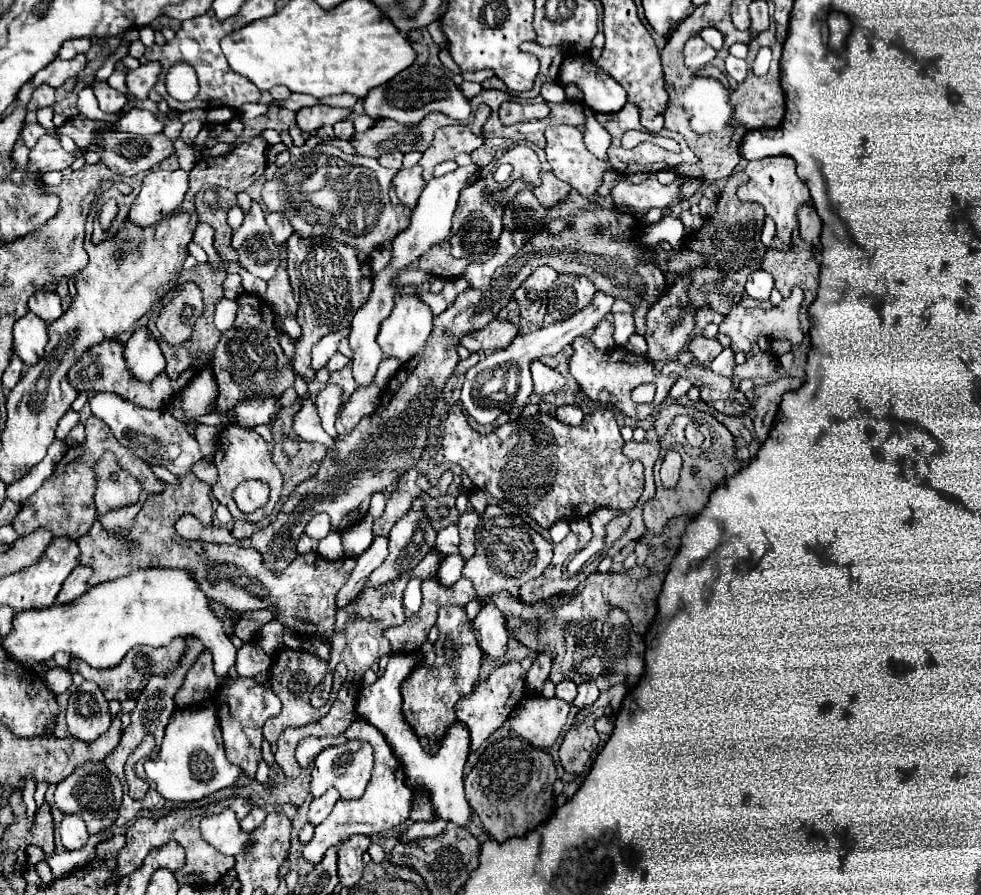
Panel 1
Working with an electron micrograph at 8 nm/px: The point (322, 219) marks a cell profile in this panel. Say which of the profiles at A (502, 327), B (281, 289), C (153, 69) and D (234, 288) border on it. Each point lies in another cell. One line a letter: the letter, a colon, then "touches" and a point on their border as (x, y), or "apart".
A: apart
B: apart
C: apart
D: apart

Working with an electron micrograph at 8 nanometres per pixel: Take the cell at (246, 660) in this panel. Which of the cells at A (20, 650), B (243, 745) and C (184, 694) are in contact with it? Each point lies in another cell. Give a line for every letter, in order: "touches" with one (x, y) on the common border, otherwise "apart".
A: touches (235, 656)
B: touches (245, 676)
C: apart

